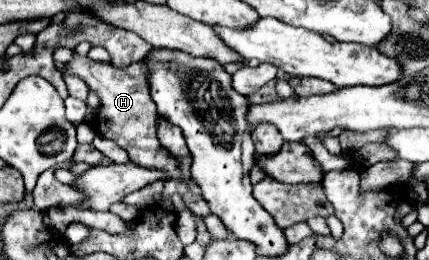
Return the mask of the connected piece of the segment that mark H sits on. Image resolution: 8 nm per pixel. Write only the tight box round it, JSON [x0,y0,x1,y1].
[66,53,180,179]

